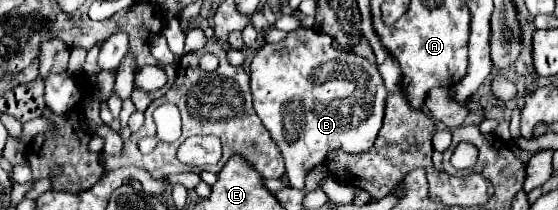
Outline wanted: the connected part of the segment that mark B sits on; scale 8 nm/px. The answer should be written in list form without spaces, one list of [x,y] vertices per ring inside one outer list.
[[[302,27],[290,31],[286,41],[266,43],[258,49],[250,63],[250,93],[254,99],[254,111],[280,147],[290,185],[296,189],[304,187],[304,173],[314,165],[324,163],[330,151],[342,149],[346,153],[364,153],[378,137],[388,97],[374,63],[356,53],[336,49],[332,37],[326,33]]]

